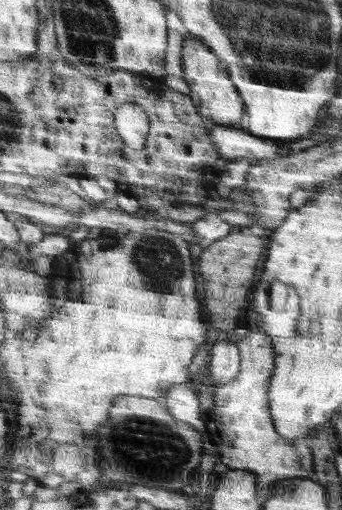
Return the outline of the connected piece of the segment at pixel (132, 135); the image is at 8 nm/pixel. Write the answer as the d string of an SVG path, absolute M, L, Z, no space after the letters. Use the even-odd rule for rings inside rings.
M127 103L116 117L120 135L126 139L126 143L132 149L146 149L146 143L148 143L146 139L150 135L150 117L144 111L140 111L140 107L142 105Z

